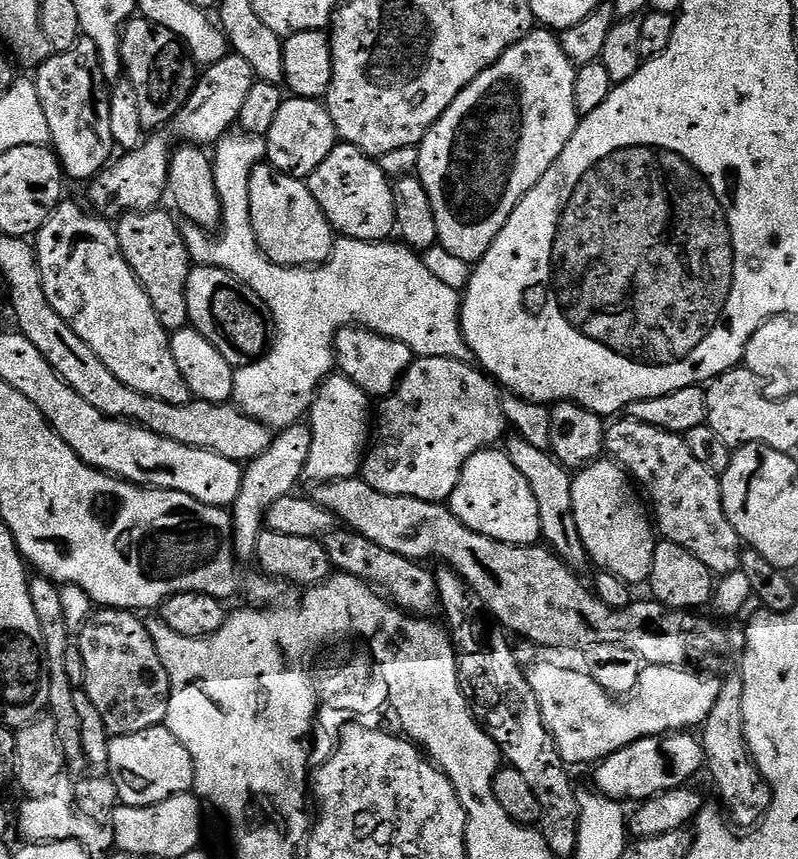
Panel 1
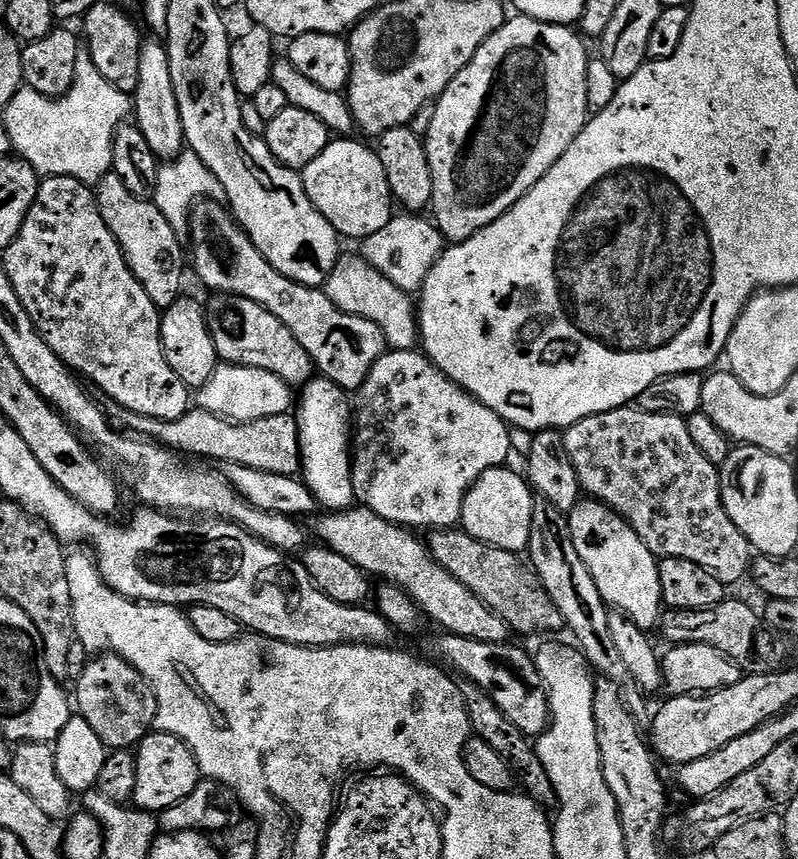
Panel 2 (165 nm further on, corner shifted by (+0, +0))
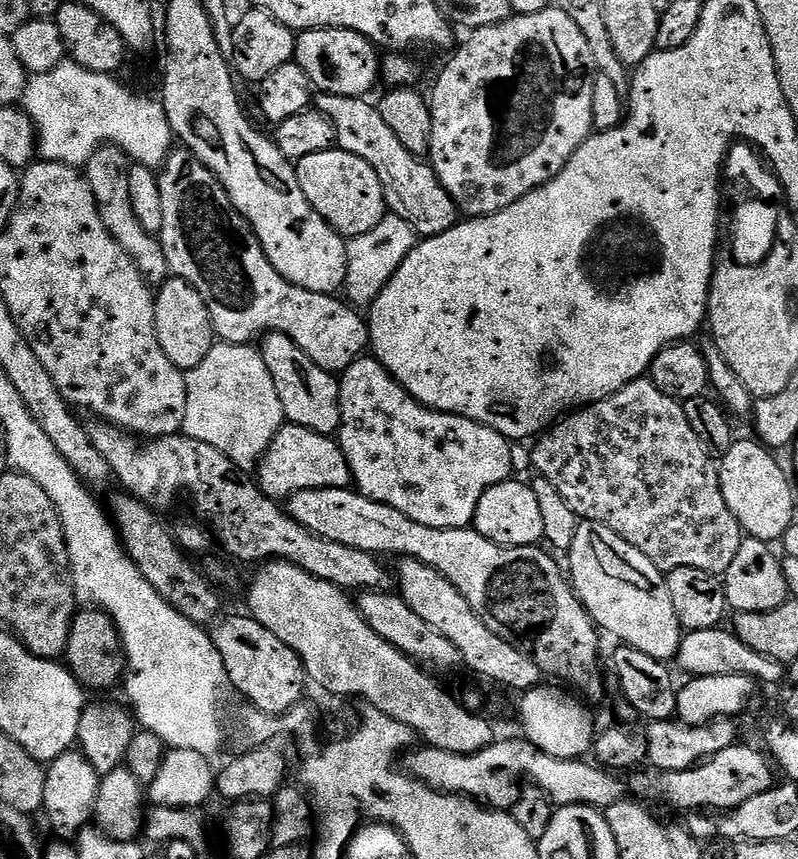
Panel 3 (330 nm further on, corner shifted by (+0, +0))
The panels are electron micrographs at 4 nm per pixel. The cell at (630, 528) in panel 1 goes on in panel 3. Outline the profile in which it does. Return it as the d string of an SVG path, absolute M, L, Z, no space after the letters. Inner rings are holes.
M585 520L578 526L578 534L574 534L574 546L570 546L566 554L566 564L570 569L570 583L597 629L605 633L608 631L610 635L620 639L621 645L642 650L642 654L650 654L650 658L655 660L672 662L677 659L682 629L678 614L674 614L674 602L670 602L668 582L665 573L660 572L658 566L654 566L654 562L650 562L650 558L642 554L642 550L630 546L630 542L610 530L610 526Z

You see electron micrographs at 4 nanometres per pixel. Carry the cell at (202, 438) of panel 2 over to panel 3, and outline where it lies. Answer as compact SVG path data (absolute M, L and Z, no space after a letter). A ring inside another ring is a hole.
M287 422L264 451L259 468L258 480L264 495L277 502L287 502L302 490L352 488L354 484L350 462L346 462L346 454L332 436L323 436L306 426Z

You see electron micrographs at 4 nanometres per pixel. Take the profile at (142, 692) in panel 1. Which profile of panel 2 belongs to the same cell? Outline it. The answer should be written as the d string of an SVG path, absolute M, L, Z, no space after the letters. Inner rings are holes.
M100 654L89 659L75 681L74 708L110 750L132 750L153 731L158 702L150 681L130 662L115 654Z

